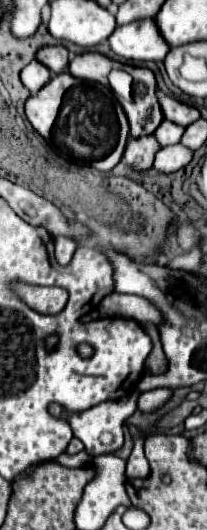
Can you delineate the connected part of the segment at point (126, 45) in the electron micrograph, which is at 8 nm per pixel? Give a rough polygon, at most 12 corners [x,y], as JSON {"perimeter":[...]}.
{"perimeter":[[154,19],[116,27],[108,43],[128,61],[164,61]]}

